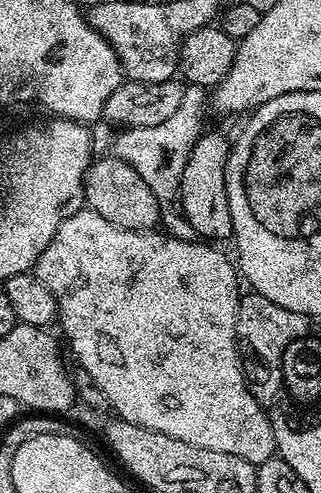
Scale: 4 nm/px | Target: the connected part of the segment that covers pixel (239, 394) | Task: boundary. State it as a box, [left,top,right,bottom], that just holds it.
[35,208,277,464]

